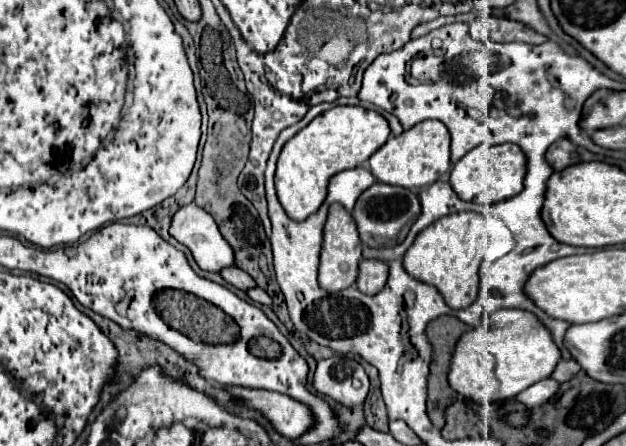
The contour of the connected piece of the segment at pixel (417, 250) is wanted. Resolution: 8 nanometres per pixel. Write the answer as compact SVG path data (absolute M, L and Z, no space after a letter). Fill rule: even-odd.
M463 211L441 217L439 221L435 221L435 225L429 225L423 233L419 233L419 237L415 237L411 249L405 253L403 259L405 271L419 281L435 285L439 293L443 293L451 309L465 309L467 305L475 303L475 297L479 297L479 267L485 259L489 239L499 239L501 257L511 253L511 249L515 247L513 233L495 215Z

